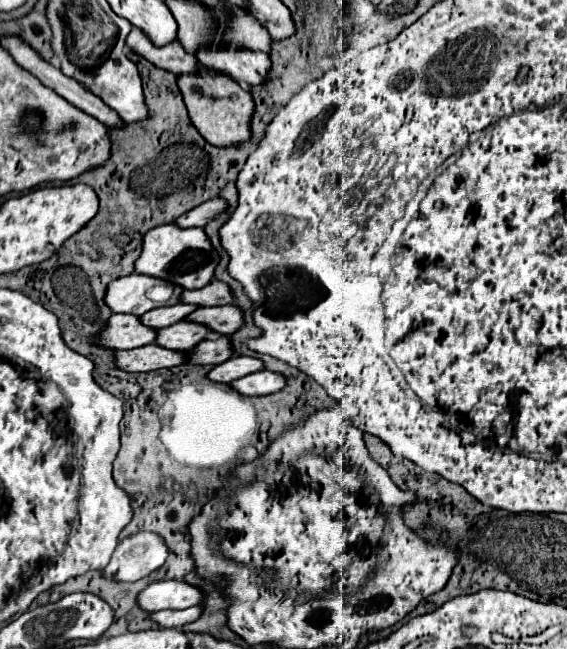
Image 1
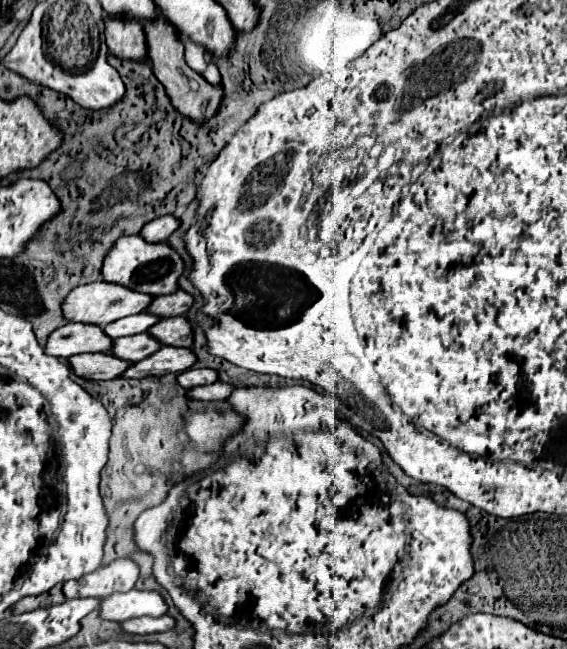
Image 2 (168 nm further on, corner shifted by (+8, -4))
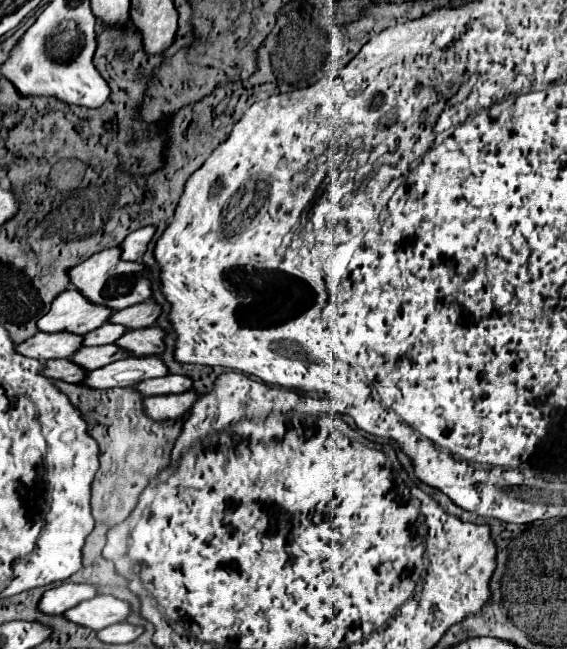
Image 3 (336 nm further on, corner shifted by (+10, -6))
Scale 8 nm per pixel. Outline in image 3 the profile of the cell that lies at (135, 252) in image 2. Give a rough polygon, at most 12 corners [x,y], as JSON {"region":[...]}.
{"region":[[102,250],[70,270],[94,304],[122,310],[150,298],[142,262]]}

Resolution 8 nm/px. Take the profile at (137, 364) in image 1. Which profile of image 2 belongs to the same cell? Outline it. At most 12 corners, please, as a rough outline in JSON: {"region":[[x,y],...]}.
{"region":[[106,354],[72,356],[82,378],[112,380],[134,362]]}

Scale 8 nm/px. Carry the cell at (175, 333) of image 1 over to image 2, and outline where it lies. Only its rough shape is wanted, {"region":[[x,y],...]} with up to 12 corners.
{"region":[[148,332],[116,338],[112,354],[144,360],[160,344]]}

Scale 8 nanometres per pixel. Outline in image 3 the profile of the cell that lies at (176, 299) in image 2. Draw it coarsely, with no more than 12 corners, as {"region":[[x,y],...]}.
{"region":[[142,302],[110,316],[128,330],[148,328],[160,316],[160,306]]}

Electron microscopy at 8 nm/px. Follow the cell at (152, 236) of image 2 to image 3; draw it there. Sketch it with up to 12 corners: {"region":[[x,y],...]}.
{"region":[[154,226],[140,228],[120,244],[120,258],[138,262]]}

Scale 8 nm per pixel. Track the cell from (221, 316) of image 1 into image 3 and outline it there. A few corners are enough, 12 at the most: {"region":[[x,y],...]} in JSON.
{"region":[[128,330],[116,346],[142,358],[164,350],[164,330]]}

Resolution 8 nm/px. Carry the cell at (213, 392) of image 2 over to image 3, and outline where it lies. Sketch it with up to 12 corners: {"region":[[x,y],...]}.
{"region":[[196,392],[144,398],[144,414],[176,420],[196,400]]}

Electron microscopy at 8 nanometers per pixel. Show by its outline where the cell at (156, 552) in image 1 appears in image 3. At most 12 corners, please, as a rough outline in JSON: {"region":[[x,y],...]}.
{"region":[[66,582],[46,590],[44,614],[64,614],[96,596],[96,586]]}

